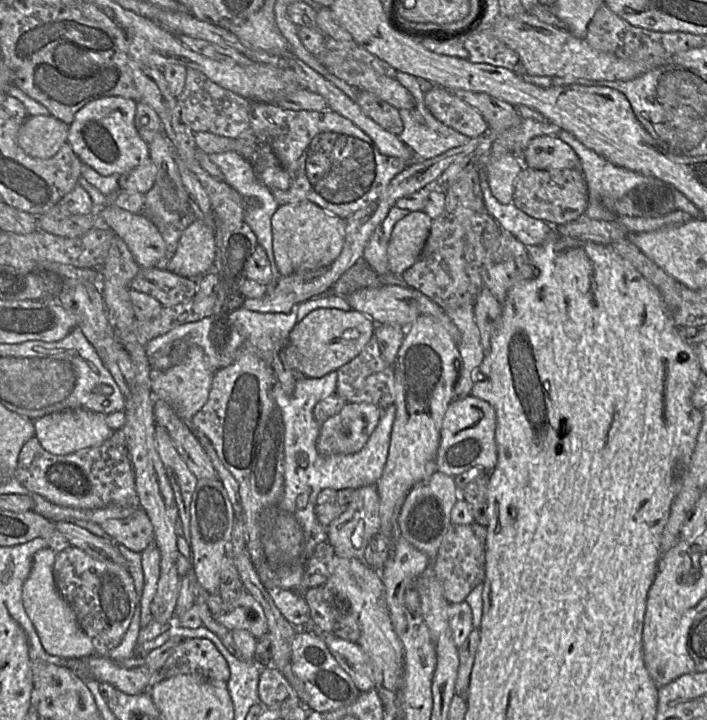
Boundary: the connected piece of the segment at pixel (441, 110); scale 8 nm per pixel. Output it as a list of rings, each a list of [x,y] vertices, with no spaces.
[[[443,87],[426,91],[424,104],[437,120],[470,139],[489,130],[487,121],[478,110]]]

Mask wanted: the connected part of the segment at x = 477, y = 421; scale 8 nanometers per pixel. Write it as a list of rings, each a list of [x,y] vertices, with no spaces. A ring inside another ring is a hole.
[[[470,395],[455,398],[443,419],[436,458],[437,472],[452,477],[474,467],[491,472],[498,460],[495,429],[496,412],[487,401]]]

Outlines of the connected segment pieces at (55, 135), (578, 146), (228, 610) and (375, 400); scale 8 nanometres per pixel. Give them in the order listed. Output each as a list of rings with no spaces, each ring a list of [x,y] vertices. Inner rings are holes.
[[[28,116],[18,132],[18,145],[29,156],[49,159],[68,143],[69,125],[54,116]]]
[[[560,129],[556,136],[560,140],[568,144],[579,158],[579,169],[582,171],[583,176],[585,177],[589,198],[588,207],[584,214],[591,219],[606,221],[617,220],[616,215],[609,210],[614,201],[621,199],[631,190],[635,189],[640,185],[664,184],[657,179],[647,177],[637,172],[633,172],[614,165],[613,163],[598,155],[593,150],[586,147],[574,135],[567,132],[566,130]]]
[[[219,588],[217,593],[210,594],[209,608],[215,620],[223,624],[231,632],[243,629],[259,639],[267,633],[267,622],[260,604],[246,591],[231,601],[220,599]]]
[[[372,338],[363,350],[337,371],[335,395],[351,403],[369,403],[385,410],[394,405],[395,381],[392,367],[383,359],[376,339]]]

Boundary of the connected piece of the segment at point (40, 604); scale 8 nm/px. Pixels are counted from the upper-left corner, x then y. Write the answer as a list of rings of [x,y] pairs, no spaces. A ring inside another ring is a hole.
[[[45,548],[34,555],[31,572],[23,585],[23,606],[48,654],[65,659],[84,658],[95,653],[95,648],[56,586],[53,575],[56,553],[53,548]]]

